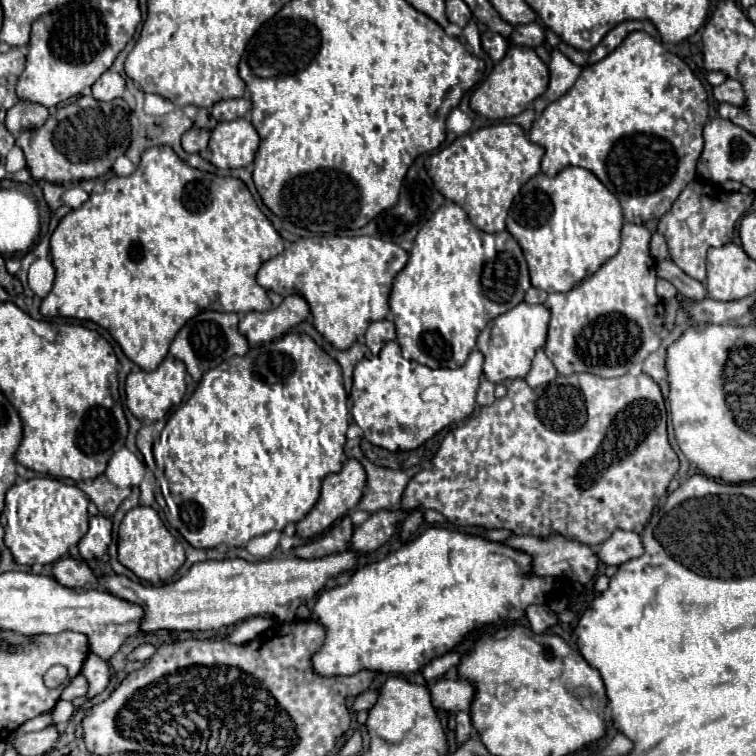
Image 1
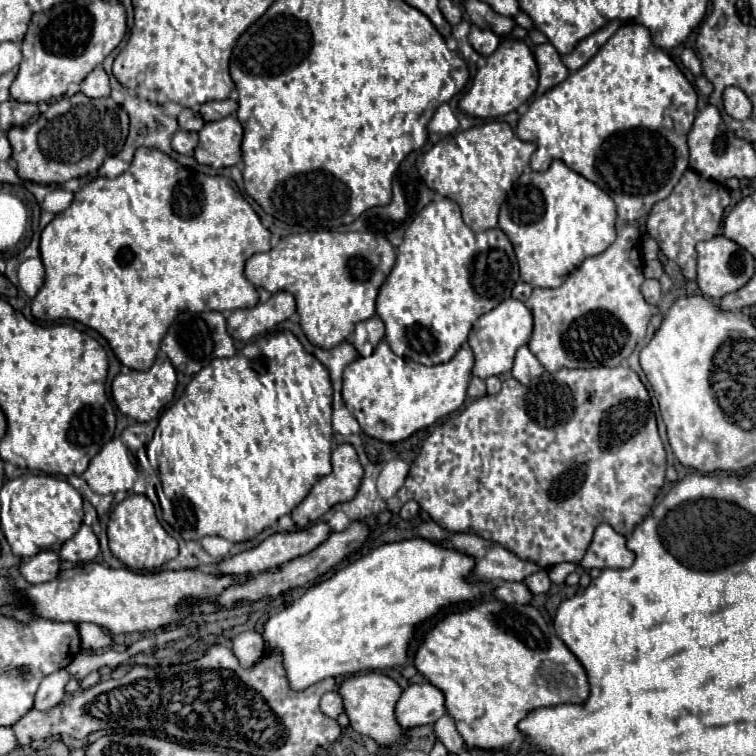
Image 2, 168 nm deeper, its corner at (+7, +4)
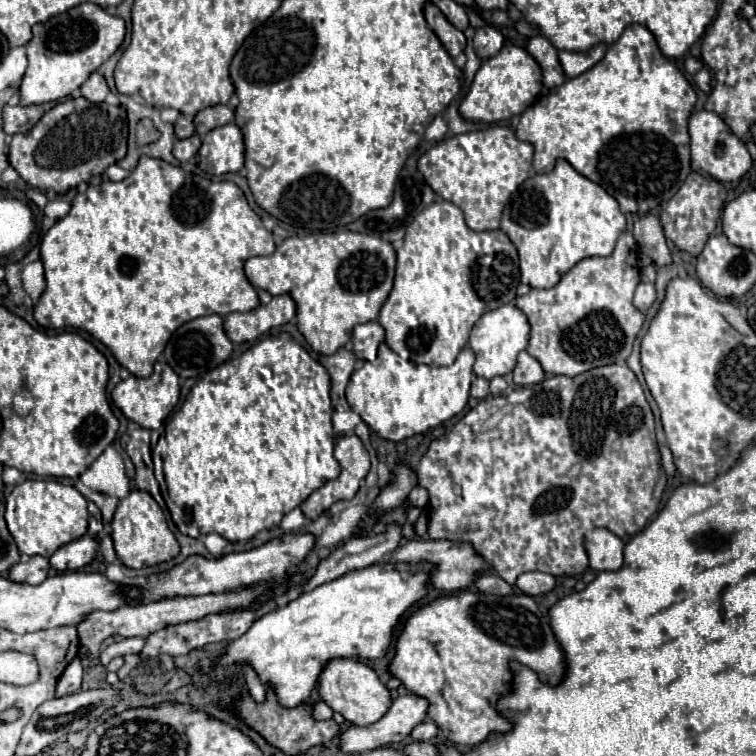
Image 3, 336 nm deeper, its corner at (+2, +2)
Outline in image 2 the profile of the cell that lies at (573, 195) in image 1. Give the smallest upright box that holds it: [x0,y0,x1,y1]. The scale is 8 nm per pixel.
[499,160,615,288]

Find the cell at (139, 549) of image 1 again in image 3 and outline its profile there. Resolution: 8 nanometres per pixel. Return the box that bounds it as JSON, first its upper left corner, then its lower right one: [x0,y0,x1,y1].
[112,490,180,568]

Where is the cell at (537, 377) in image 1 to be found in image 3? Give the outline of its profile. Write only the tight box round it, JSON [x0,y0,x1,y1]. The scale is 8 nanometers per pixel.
[514,350,544,386]

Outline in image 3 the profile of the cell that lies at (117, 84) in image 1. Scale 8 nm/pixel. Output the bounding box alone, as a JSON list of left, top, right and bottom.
[80,72,110,102]

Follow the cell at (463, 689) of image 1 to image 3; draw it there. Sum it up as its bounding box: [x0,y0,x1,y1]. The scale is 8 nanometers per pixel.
[340,694,428,754]

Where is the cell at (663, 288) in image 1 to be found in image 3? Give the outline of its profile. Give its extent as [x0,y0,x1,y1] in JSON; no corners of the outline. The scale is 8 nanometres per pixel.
[634,284,656,312]

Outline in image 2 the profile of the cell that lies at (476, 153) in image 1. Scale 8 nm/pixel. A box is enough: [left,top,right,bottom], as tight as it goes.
[419,122,535,232]

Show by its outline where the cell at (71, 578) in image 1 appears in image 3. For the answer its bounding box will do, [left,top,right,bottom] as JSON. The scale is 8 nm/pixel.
[8,556,50,584]

